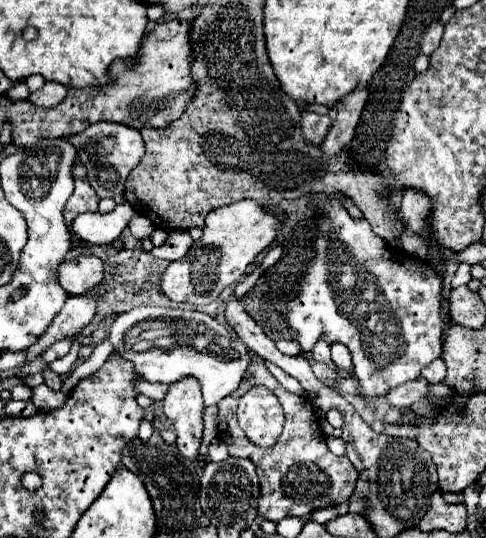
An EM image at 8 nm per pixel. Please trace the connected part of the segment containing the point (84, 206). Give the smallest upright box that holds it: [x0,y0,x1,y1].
[63,161,99,231]

